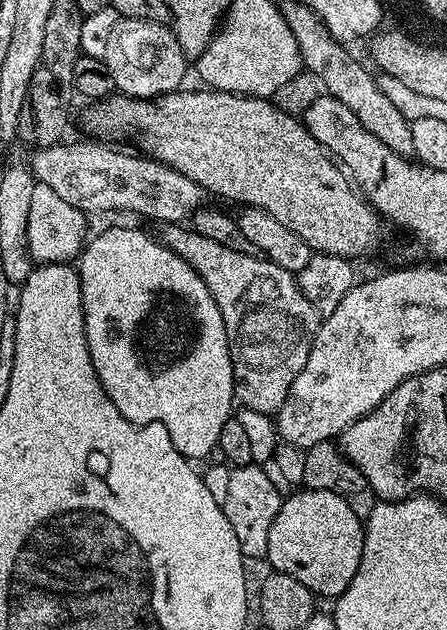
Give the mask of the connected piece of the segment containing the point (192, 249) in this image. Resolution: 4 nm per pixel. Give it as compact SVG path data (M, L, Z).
M170 225L165 231L166 246L175 251L181 259L188 261L188 265L192 265L196 273L200 273L216 305L220 305L220 317L224 317L224 329L230 342L237 402L242 407L256 409L256 413L273 416L284 405L292 381L296 381L300 369L304 369L304 361L308 361L308 353L320 326L318 310L298 288L297 278L291 272L280 269L280 265L269 263L267 259L236 253L236 249L228 249L225 245L219 245L217 241L211 241L209 237L200 237L200 233L186 225Z

